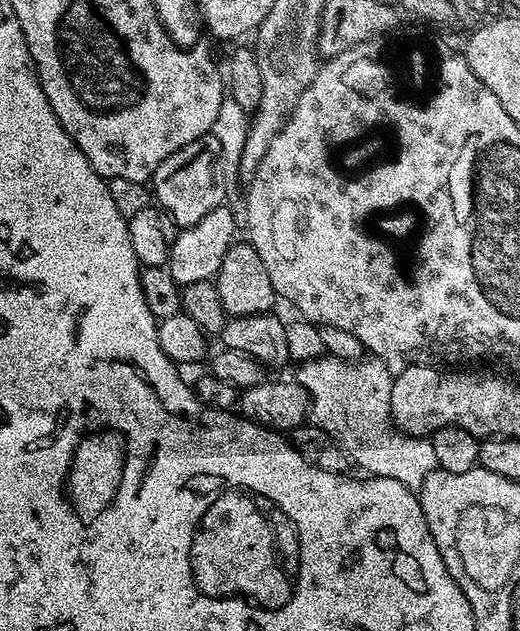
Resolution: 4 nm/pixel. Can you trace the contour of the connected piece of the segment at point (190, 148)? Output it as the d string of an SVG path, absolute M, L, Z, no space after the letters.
M211 134L198 138L182 150L174 150L170 158L166 158L158 166L150 181L151 191L157 205L169 216L179 228L194 226L210 210L221 207L224 200L224 183L226 177L218 170L220 164L220 147Z

